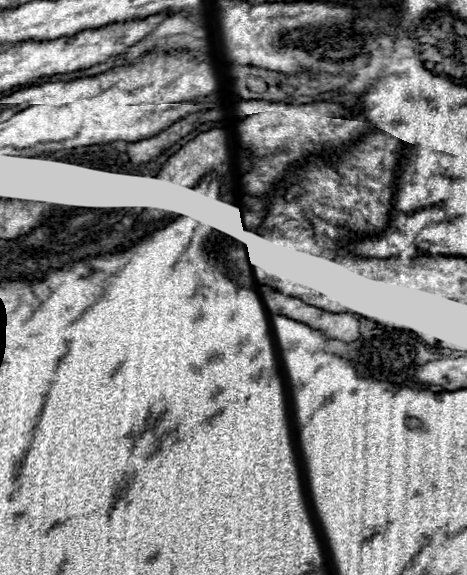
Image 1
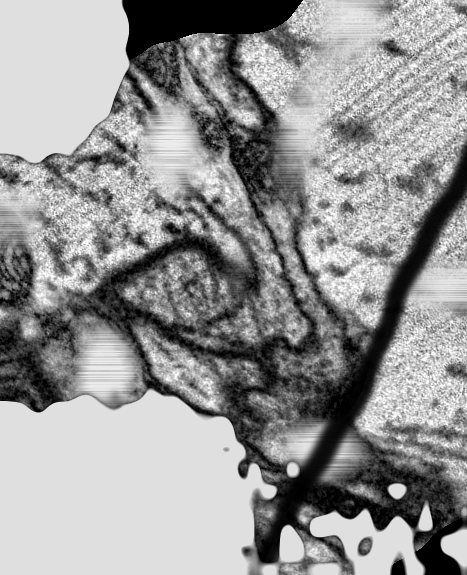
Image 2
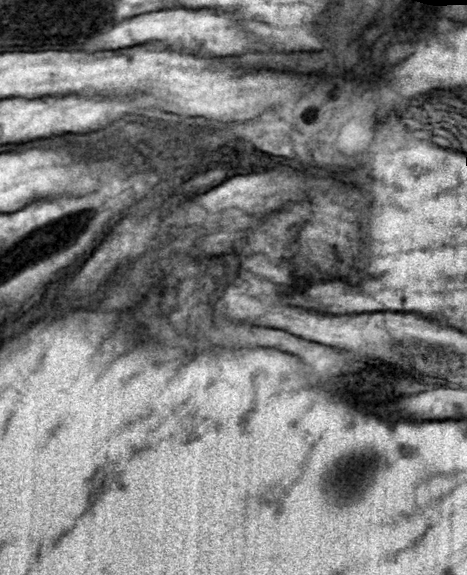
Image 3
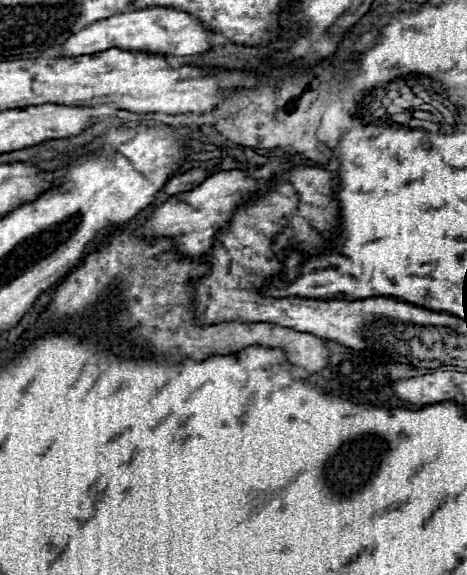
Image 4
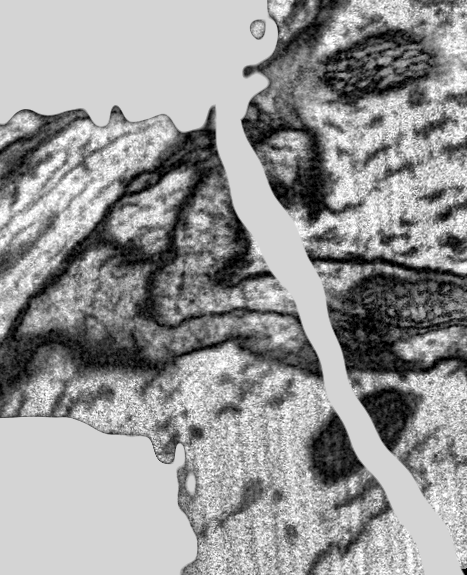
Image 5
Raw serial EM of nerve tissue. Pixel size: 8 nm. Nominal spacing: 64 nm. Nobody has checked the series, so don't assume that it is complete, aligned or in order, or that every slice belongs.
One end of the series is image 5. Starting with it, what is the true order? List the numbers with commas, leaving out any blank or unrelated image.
5, 4, 3, 2, 1

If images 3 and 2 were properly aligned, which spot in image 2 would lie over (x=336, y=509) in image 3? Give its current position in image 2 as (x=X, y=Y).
(x=391, y=121)

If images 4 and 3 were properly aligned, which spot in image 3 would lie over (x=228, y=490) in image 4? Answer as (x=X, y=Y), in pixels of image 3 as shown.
(x=223, y=494)

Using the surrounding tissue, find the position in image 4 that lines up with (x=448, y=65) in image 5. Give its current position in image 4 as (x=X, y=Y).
(x=457, y=116)

